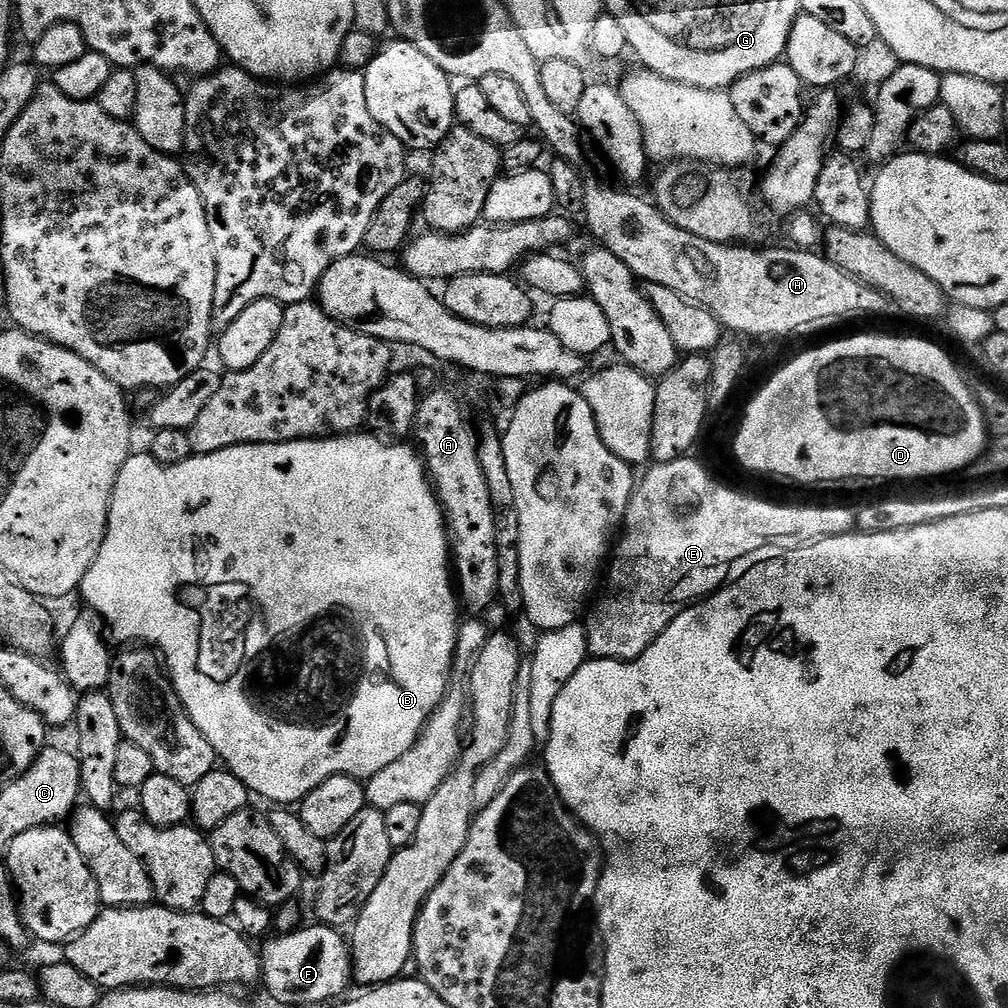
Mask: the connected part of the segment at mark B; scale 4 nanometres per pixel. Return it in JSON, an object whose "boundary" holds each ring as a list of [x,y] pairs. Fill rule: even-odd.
{"boundary":[[[368,430],[349,432],[347,434],[329,434],[314,440],[291,440],[277,444],[239,444],[230,446],[226,450],[218,450],[214,454],[205,456],[192,455],[186,462],[177,464],[160,464],[150,454],[144,456],[129,455],[124,464],[124,471],[118,474],[114,502],[108,511],[108,533],[102,542],[102,550],[98,550],[98,558],[82,578],[78,589],[78,596],[85,600],[87,607],[95,612],[97,617],[106,625],[107,631],[112,631],[113,641],[121,640],[124,646],[139,642],[144,646],[151,646],[162,657],[166,671],[172,684],[176,687],[178,698],[184,704],[184,710],[189,718],[202,730],[210,746],[216,751],[217,757],[226,763],[227,771],[232,772],[248,788],[249,793],[265,796],[273,800],[276,806],[296,806],[304,799],[310,790],[314,790],[326,778],[347,774],[357,778],[371,778],[378,770],[390,766],[390,762],[398,762],[402,754],[409,752],[416,744],[424,724],[431,716],[432,711],[444,700],[444,694],[452,678],[452,662],[456,659],[460,633],[460,612],[462,605],[458,599],[458,588],[454,583],[454,568],[450,563],[450,533],[440,506],[440,497],[434,491],[434,485],[425,468],[423,459],[415,447],[408,442],[385,442],[380,436]],[[252,628],[256,628],[256,649],[248,656],[252,648]]]}

